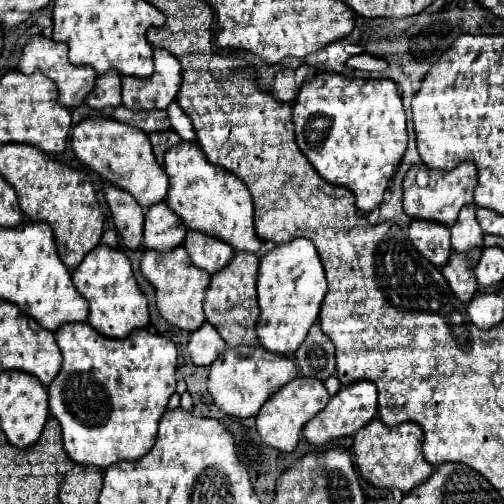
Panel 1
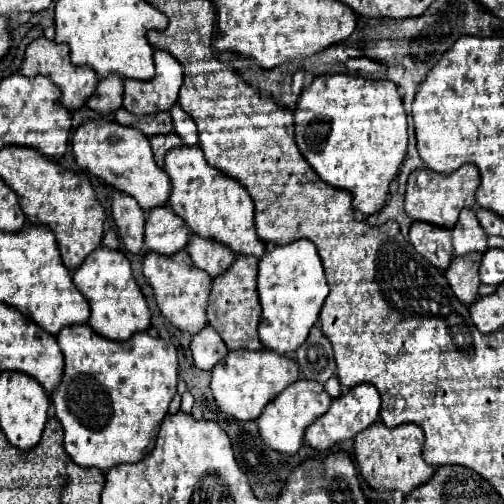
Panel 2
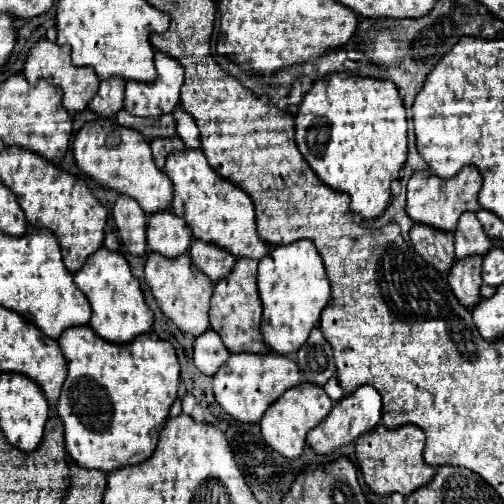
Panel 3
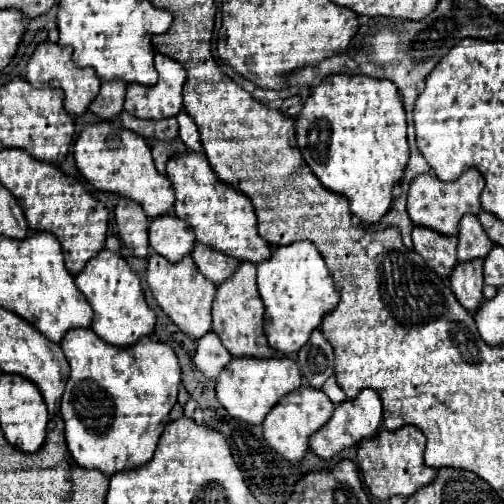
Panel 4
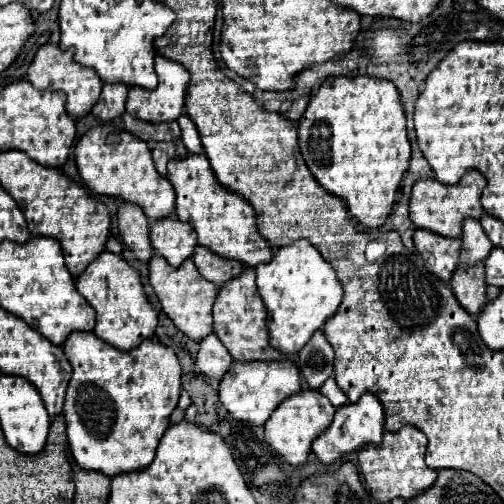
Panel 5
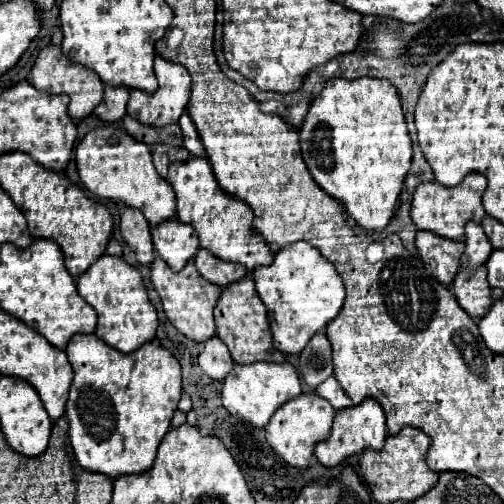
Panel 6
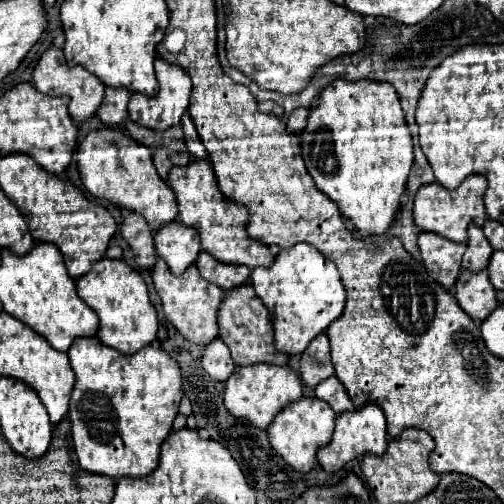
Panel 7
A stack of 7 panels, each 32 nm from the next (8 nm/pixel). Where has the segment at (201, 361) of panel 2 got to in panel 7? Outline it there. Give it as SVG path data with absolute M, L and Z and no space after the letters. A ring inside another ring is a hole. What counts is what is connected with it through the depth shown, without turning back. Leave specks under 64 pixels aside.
M216 338L206 346L202 356L202 368L210 374L210 378L218 382L228 380L228 376L232 376L232 372L236 370L234 360L230 358L230 350L220 338Z

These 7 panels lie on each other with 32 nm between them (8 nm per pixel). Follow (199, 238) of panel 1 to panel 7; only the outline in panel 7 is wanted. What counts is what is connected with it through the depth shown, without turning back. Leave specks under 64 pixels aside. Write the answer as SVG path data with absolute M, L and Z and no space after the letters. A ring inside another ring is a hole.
M202 252L198 256L196 268L204 280L208 280L224 290L232 290L250 280L250 270L246 266L232 266L232 264L216 262L216 258L212 258L206 252Z

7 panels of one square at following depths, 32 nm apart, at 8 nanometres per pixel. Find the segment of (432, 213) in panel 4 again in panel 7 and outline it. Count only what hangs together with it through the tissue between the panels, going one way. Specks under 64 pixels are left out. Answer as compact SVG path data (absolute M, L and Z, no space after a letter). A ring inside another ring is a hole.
M472 174L468 176L456 190L446 190L444 186L440 184L428 184L428 186L422 186L416 194L416 200L414 200L414 220L416 220L416 226L422 228L424 232L434 232L434 234L440 234L448 240L454 240L454 242L462 242L466 244L468 242L468 226L470 224L476 224L476 226L484 226L484 220L486 220L486 208L484 208L484 192L486 192L486 178L480 176L480 174Z

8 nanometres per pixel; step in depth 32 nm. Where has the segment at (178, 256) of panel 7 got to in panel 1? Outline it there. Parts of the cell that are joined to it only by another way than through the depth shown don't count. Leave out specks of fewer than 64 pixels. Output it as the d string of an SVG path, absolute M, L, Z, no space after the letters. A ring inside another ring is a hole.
M162 202L146 210L144 222L144 248L154 248L158 252L172 252L186 240L188 226Z

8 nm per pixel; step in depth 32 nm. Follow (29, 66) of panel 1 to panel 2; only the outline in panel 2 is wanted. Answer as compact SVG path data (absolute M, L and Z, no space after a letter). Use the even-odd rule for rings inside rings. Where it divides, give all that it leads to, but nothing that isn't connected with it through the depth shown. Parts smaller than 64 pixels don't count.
M38 38L26 48L26 56L24 56L24 64L22 64L20 72L28 78L34 78L38 74L50 78L62 90L60 104L64 104L64 108L68 108L68 110L82 108L86 104L88 96L92 96L92 92L96 92L96 84L98 84L98 76L96 76L96 72L92 72L92 68L74 66L70 62L66 44L56 44L56 42L46 40L46 38Z

